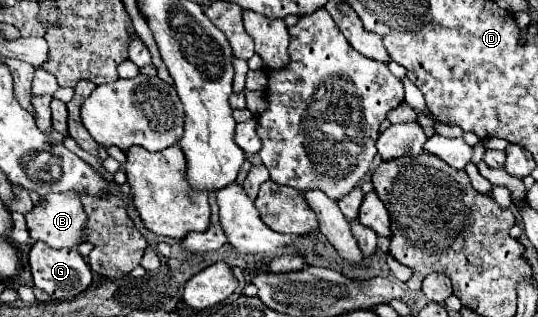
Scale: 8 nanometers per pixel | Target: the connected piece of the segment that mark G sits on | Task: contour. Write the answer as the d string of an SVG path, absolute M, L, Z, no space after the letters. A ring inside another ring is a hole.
M39 241L39 243L33 245L33 249L29 253L29 265L31 265L31 273L33 273L35 287L43 289L45 293L49 293L57 301L75 299L93 281L93 273L91 273L89 265L87 265L87 261L79 255L77 249L57 249L55 251L49 245L43 245Z

